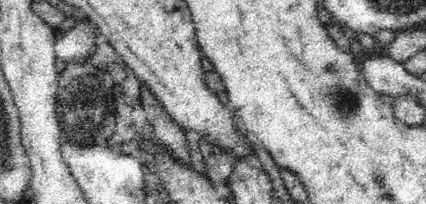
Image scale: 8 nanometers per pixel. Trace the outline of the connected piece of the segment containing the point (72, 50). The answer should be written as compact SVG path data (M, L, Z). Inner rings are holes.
M85 17L82 22L70 28L54 44L54 52L64 61L71 56L89 56L90 50L95 48L98 30Z

